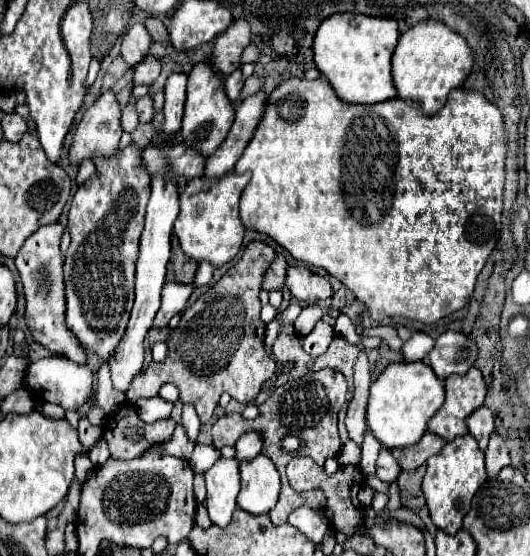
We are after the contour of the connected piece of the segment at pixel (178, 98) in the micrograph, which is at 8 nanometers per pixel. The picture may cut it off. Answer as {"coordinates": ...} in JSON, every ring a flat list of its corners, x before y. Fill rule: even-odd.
{"coordinates":[[171,74,165,84,165,122,161,126,161,132,165,136,173,136,175,130,181,128,183,118,183,104,185,104,185,86,187,76,185,74]]}

